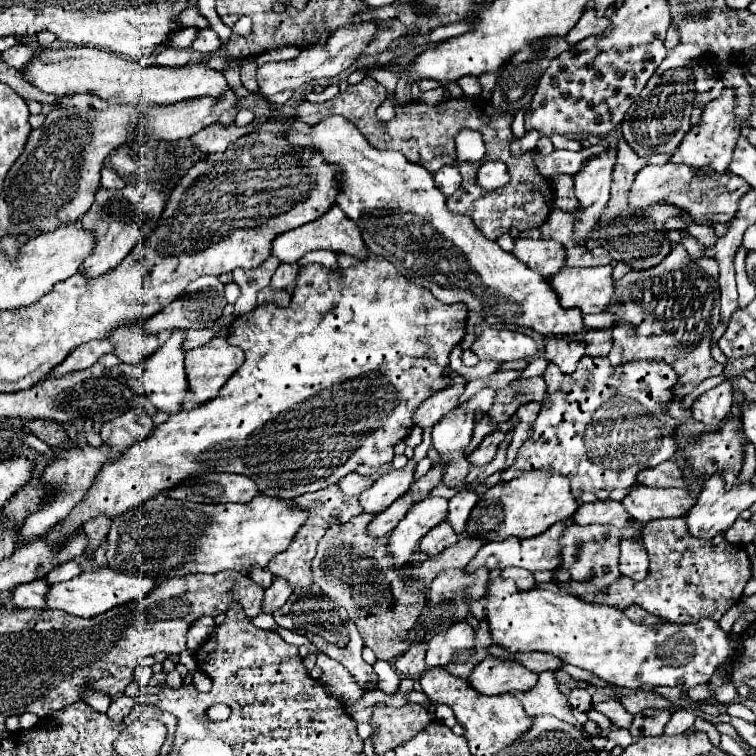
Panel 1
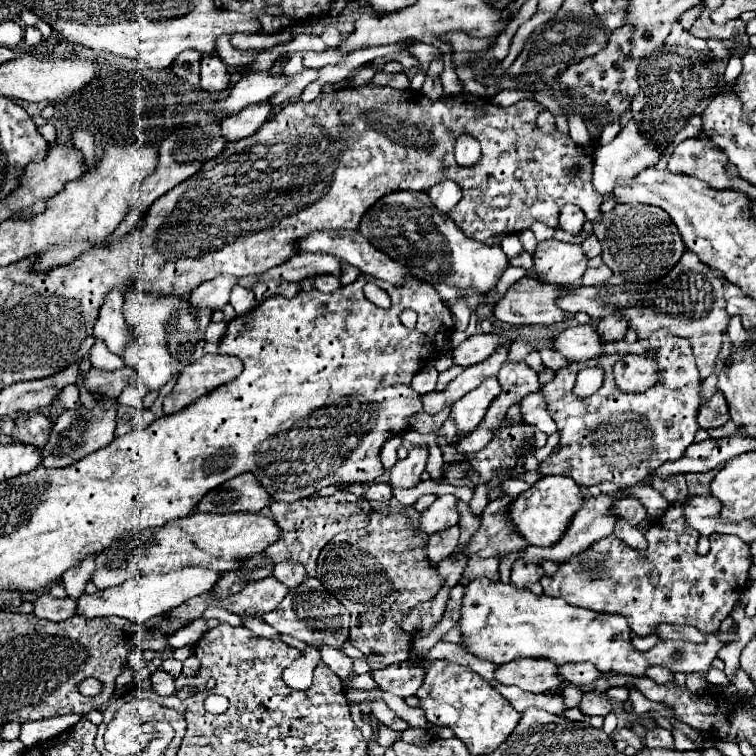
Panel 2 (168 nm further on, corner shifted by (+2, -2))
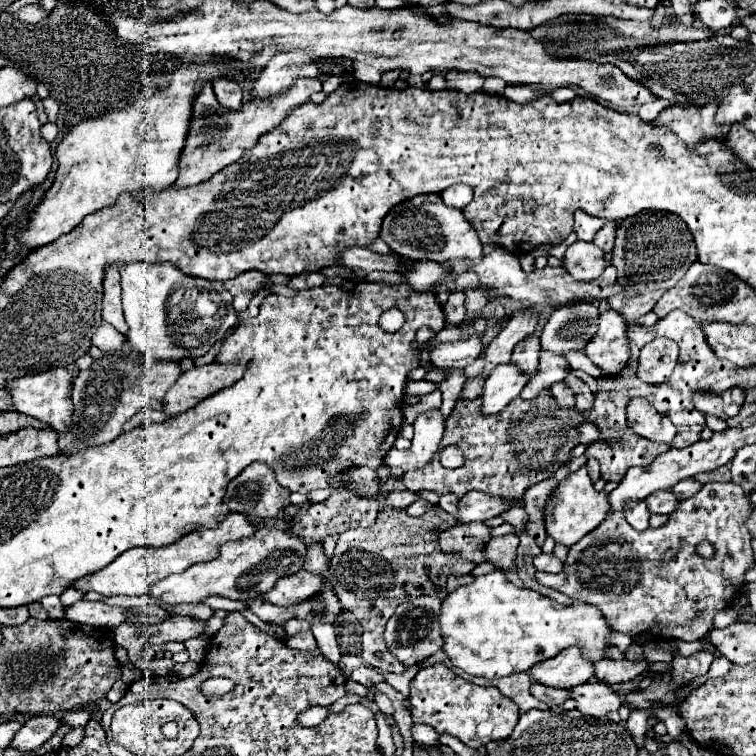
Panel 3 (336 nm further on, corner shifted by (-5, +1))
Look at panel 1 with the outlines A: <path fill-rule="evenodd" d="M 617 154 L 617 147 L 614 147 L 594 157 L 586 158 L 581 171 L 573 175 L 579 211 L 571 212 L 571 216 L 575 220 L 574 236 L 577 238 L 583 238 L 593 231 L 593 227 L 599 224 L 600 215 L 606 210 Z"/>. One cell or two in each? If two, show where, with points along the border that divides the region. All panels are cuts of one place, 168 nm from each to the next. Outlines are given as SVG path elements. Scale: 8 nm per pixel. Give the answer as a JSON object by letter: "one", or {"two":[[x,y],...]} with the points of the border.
{"A":"one"}

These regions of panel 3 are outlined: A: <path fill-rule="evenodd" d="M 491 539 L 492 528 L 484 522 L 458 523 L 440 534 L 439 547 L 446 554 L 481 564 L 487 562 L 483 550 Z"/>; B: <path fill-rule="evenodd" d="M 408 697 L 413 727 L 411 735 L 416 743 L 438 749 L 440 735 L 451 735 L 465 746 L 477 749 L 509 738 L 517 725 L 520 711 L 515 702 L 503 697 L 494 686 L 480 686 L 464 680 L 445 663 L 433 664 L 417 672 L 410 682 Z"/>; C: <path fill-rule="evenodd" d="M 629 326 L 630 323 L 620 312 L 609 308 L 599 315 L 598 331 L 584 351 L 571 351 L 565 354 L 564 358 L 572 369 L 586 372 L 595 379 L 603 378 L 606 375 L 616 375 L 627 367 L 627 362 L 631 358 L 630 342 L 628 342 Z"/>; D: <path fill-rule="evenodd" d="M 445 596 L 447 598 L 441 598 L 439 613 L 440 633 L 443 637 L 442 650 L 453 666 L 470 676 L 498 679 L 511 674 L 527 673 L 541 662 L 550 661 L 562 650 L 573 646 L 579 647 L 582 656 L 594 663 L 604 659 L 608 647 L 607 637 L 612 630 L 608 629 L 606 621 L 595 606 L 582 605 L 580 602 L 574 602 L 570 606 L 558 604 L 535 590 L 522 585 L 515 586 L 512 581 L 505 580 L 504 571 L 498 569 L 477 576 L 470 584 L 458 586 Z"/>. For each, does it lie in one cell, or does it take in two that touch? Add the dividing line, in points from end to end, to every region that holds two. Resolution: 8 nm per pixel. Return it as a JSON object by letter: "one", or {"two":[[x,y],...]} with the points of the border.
{"A":"one","B":{"two":[[414,725],[425,723],[440,734]]},"C":{"two":[[584,350],[584,353],[606,374]]},"D":"one"}

